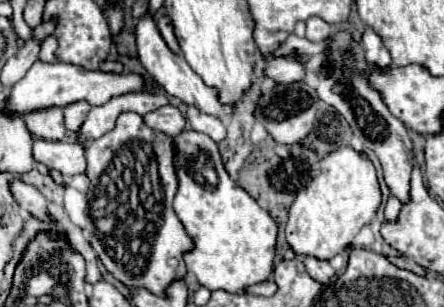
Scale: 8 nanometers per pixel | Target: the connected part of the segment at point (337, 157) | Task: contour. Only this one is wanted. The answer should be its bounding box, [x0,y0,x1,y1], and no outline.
[285,146,381,260]

